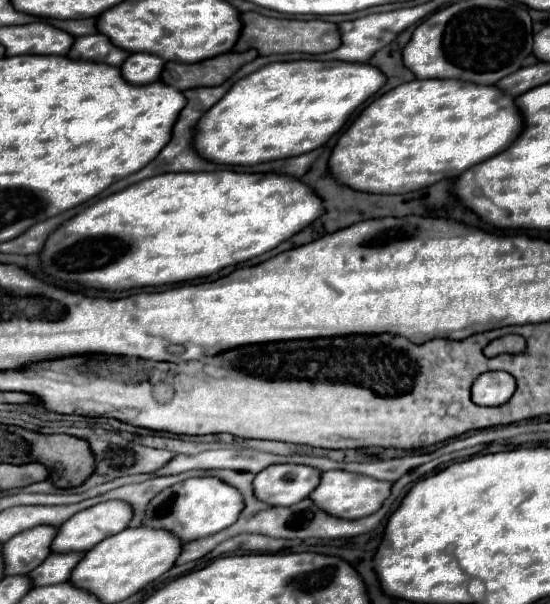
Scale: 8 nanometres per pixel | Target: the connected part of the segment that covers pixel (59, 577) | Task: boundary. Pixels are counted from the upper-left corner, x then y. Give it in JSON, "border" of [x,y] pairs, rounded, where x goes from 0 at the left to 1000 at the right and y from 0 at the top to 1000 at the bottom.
{"border":[[[93,916],[67,942],[53,949],[53,955],[64,965],[64,972],[125,962],[129,945],[151,922],[155,916]]]}

